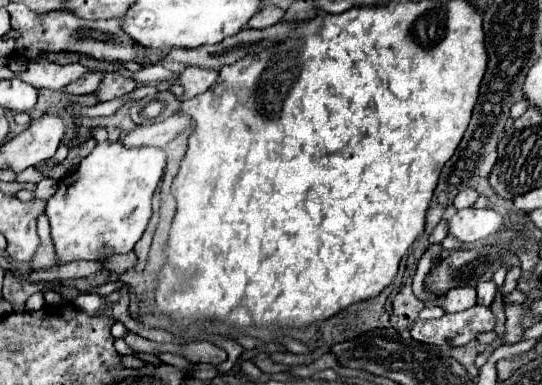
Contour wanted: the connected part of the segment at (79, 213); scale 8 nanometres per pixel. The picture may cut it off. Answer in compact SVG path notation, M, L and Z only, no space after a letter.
M120 140L98 142L80 166L58 180L56 194L46 202L58 262L98 260L104 244L114 254L128 254L152 218L152 196L166 168L166 152L158 146L126 148Z

